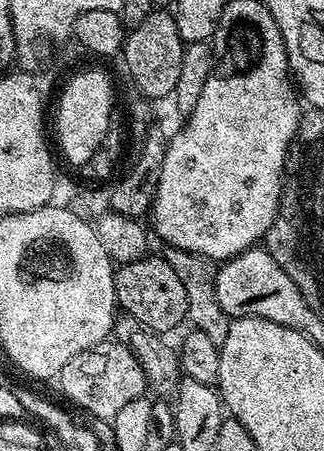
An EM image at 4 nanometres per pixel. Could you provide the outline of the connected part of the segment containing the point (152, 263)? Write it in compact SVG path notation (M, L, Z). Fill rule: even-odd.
M154 253L122 264L115 273L115 301L126 314L132 315L137 321L151 331L168 333L179 322L187 319L187 302L185 301L185 285L177 278L177 273L169 266L166 257L159 259Z

